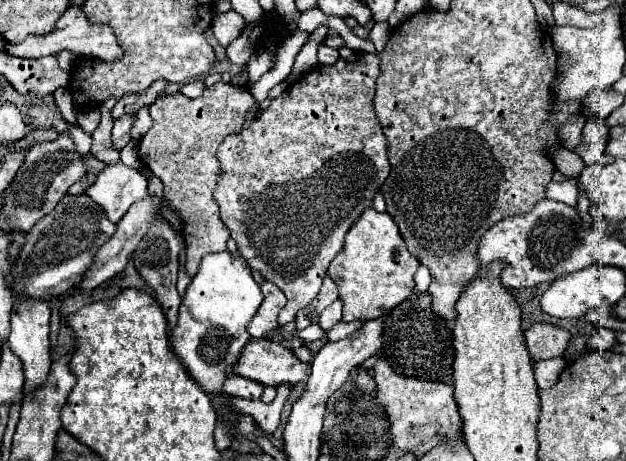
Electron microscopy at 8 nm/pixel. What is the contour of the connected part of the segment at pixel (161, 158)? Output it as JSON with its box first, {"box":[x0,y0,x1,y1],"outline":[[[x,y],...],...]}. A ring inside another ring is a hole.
{"box":[139,82,259,278],"outline":[[[217,82],[211,88],[205,88],[205,92],[199,98],[187,98],[181,92],[171,94],[171,96],[163,96],[157,102],[153,102],[149,108],[153,126],[139,140],[139,158],[153,170],[155,176],[161,178],[161,182],[165,186],[165,190],[163,190],[165,200],[169,202],[171,210],[177,212],[183,220],[183,236],[187,240],[187,266],[185,266],[185,270],[191,278],[199,270],[201,258],[205,254],[223,252],[225,242],[229,240],[229,232],[219,218],[219,206],[213,198],[213,188],[215,188],[217,176],[219,176],[219,162],[215,158],[215,152],[217,152],[219,144],[225,140],[225,136],[239,132],[243,128],[247,114],[251,110],[259,112],[259,104],[255,102],[253,94],[247,88],[239,88],[239,86],[225,84],[225,82]]]}

